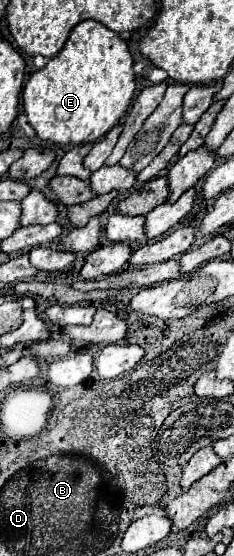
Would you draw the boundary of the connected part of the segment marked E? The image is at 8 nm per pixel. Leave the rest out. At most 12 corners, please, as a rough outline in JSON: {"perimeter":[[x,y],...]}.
{"perimeter":[[75,25],[23,85],[39,139],[99,141],[135,93],[127,43]]}

